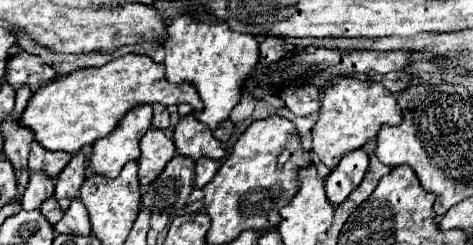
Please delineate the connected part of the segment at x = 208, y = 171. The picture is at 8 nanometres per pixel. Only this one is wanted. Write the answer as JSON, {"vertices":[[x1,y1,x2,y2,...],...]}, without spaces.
{"vertices":[[202,157,196,161,196,187,202,189,206,183,212,181,214,173,218,171,218,163,208,159,208,157]]}

